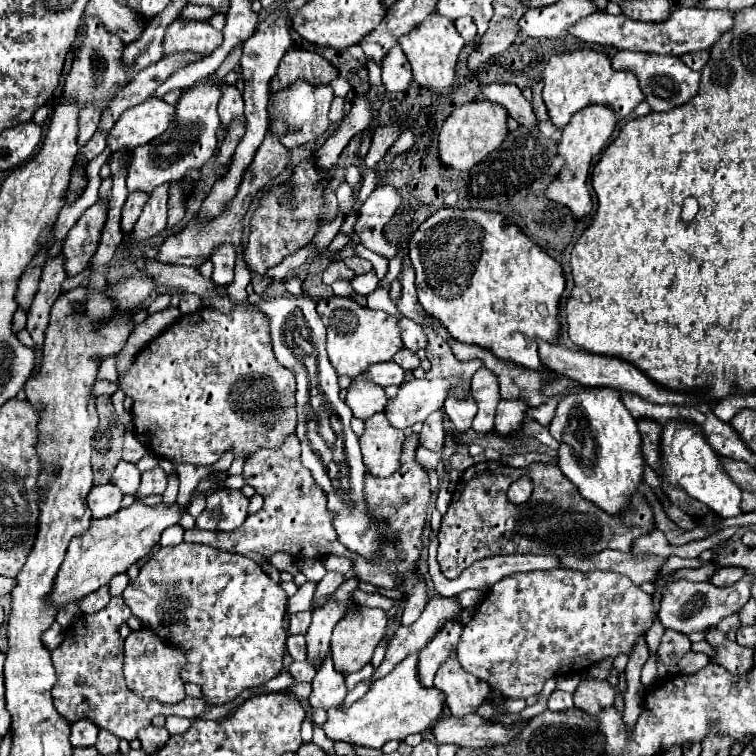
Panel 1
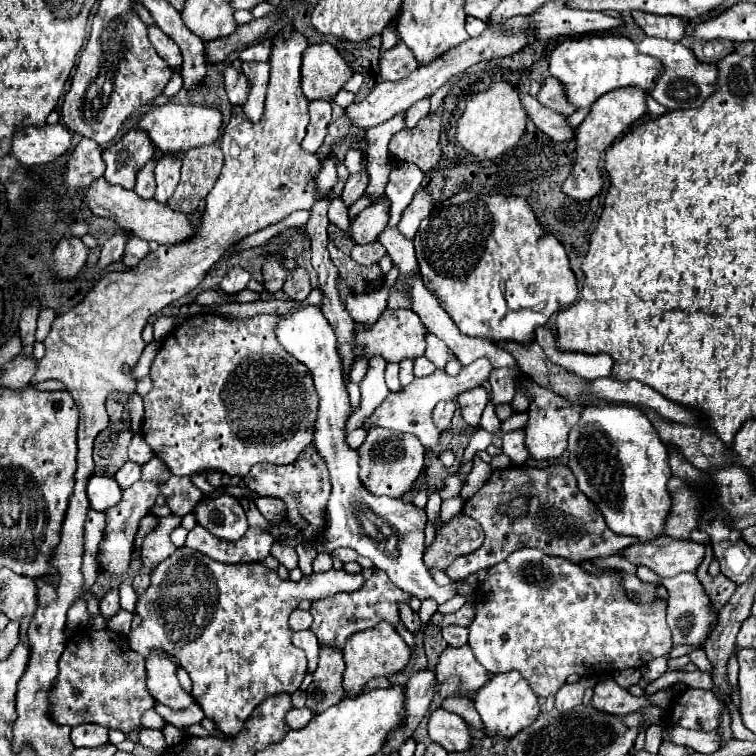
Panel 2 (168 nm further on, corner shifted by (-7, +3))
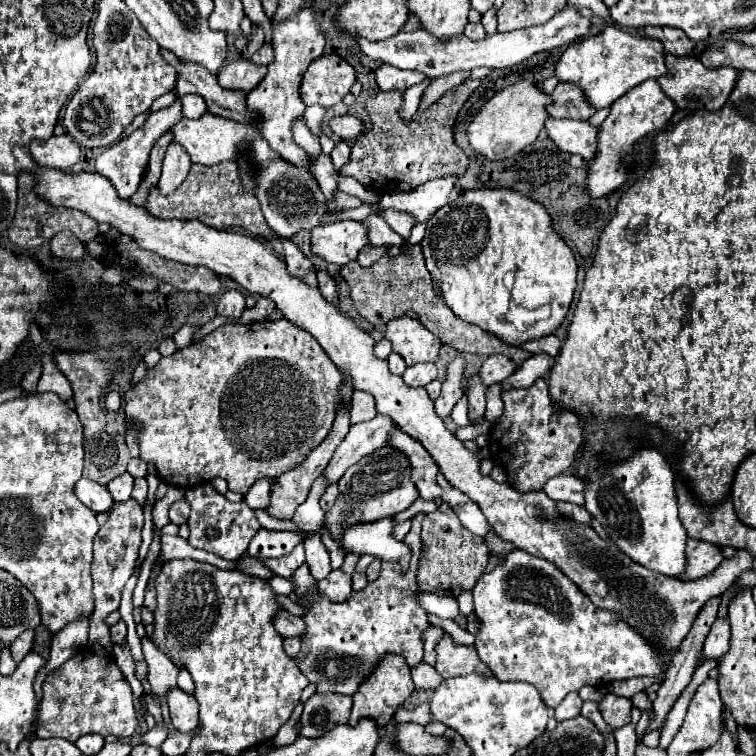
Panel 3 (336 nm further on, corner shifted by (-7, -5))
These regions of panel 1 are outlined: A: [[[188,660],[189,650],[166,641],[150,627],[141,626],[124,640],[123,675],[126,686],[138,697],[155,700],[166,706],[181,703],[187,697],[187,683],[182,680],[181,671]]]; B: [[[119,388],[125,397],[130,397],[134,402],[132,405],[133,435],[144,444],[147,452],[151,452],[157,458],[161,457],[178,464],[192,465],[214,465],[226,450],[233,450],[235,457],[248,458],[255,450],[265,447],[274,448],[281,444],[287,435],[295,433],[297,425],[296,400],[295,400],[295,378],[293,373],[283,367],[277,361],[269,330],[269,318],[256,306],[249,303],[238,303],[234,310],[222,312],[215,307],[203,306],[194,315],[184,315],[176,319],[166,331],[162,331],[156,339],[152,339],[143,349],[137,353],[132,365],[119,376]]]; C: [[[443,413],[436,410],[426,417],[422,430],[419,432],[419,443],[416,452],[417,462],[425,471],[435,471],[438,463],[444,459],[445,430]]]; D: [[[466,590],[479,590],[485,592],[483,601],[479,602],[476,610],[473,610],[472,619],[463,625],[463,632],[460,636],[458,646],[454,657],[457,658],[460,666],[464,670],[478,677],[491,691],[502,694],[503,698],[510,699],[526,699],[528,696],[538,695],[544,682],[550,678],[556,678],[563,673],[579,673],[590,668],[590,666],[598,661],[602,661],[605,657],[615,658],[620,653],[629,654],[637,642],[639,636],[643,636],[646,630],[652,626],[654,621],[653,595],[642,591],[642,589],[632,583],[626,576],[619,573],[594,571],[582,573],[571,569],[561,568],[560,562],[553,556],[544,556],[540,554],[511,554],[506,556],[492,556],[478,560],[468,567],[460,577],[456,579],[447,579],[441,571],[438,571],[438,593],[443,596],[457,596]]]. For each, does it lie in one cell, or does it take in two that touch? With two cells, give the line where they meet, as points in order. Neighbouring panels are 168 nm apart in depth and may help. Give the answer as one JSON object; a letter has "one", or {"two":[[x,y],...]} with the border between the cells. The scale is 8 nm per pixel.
{"A":"one","B":"one","C":{"two":[[419,441],[423,446],[432,451],[442,451]]},"D":{"two":[[560,567],[515,572],[498,580],[486,593]]}}

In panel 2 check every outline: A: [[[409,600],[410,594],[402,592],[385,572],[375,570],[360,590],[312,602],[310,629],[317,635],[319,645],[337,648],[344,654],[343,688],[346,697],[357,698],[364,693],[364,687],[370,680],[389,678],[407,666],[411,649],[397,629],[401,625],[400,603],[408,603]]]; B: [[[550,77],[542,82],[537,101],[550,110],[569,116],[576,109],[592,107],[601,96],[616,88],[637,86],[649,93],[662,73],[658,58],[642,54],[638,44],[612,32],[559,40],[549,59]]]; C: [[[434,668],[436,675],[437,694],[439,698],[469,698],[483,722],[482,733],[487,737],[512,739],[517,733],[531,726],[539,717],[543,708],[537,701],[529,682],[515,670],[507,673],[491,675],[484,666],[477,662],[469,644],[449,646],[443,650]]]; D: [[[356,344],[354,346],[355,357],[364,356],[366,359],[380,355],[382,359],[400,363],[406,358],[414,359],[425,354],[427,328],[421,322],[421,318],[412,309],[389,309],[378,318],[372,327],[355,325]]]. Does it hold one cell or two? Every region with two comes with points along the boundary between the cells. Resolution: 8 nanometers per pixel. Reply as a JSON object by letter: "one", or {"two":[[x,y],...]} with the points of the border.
{"A":{"two":[[396,630],[388,622],[379,622],[374,627],[357,631],[345,642],[342,651]]},"B":{"two":[[550,77],[556,77],[560,81],[564,87],[566,98],[576,108]]},"C":{"two":[[492,675],[474,691],[461,690],[459,678],[455,674],[450,674],[438,683]]},"D":"one"}

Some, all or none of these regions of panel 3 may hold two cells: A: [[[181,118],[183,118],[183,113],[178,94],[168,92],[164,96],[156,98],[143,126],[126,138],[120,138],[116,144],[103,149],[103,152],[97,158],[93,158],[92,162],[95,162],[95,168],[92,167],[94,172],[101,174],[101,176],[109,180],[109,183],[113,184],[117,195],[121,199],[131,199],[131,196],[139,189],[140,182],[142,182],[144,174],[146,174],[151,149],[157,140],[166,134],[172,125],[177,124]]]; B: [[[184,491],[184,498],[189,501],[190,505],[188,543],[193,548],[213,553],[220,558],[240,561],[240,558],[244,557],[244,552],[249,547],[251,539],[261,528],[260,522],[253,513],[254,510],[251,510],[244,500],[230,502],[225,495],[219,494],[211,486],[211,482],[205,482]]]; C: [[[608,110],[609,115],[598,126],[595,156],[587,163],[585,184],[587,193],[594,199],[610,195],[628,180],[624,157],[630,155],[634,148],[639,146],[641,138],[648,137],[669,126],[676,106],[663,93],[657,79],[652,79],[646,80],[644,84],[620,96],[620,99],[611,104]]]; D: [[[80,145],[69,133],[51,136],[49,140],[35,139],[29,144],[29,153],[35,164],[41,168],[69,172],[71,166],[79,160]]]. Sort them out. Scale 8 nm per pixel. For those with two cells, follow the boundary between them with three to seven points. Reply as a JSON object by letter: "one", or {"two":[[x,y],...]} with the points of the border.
{"A":{"two":[[178,99],[175,99],[166,107],[149,113]]},"B":"one","C":"one","D":"one"}

